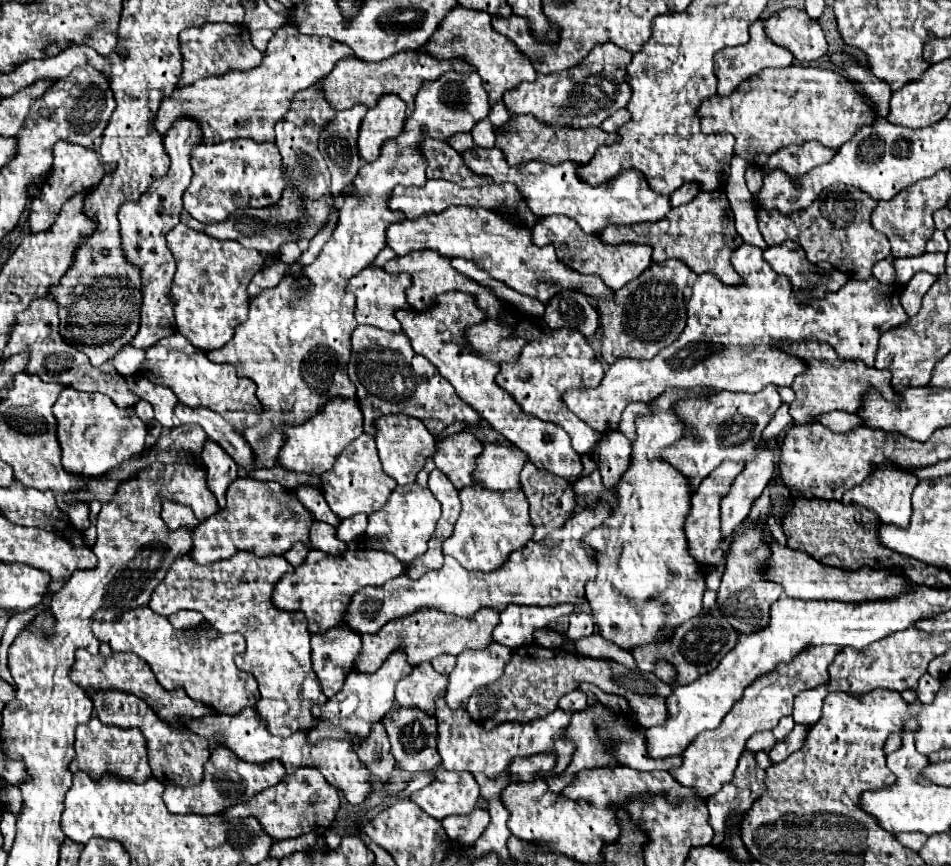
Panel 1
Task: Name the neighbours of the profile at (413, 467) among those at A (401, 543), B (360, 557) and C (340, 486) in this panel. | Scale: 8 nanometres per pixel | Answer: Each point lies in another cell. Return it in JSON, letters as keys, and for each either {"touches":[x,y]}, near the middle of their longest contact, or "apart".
{"A":{"touches":[407,484]},"B":"apart","C":{"touches":[381,464]}}

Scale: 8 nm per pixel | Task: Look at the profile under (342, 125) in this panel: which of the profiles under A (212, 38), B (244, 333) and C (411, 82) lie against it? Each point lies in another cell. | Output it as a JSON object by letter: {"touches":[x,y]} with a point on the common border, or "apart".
{"A":"apart","B":{"touches":[357,172]},"C":{"touches":[354,105]}}

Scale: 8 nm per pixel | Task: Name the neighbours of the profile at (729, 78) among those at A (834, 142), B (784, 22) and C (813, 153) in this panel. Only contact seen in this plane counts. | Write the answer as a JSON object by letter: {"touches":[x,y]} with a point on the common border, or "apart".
{"A":{"touches":[752,75]},"B":{"touches":[775,42]},"C":"apart"}

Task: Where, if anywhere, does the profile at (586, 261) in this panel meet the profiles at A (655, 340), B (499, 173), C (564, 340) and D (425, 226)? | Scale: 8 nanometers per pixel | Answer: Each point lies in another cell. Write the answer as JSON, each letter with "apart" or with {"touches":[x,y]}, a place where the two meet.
{"A":{"touches":[635,278]},"B":{"touches":[571,219]},"C":"apart","D":{"touches":[565,263]}}

